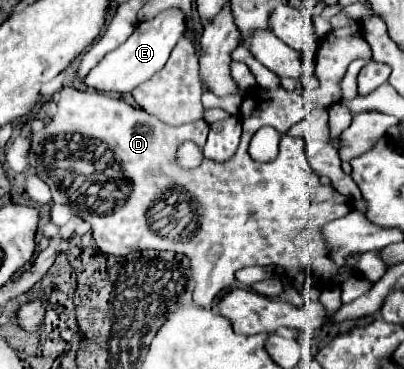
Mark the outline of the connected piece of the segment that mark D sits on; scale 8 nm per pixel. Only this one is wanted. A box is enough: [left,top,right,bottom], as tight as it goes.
[33,23,371,307]

